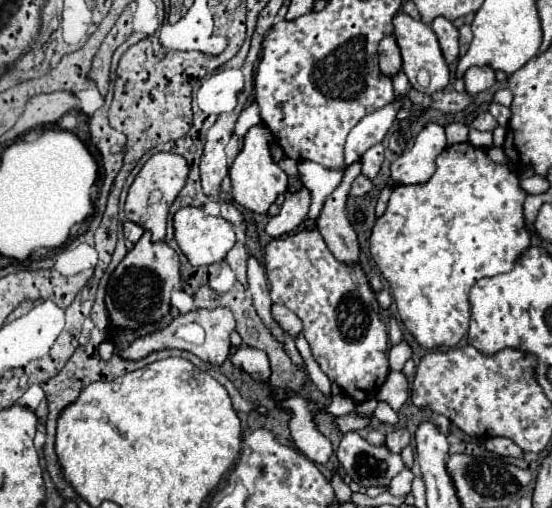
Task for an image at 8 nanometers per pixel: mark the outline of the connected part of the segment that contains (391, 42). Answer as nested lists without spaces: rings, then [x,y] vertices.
[[[385,36],[379,44],[379,66],[383,76],[395,76],[401,72],[401,52],[393,36]]]

